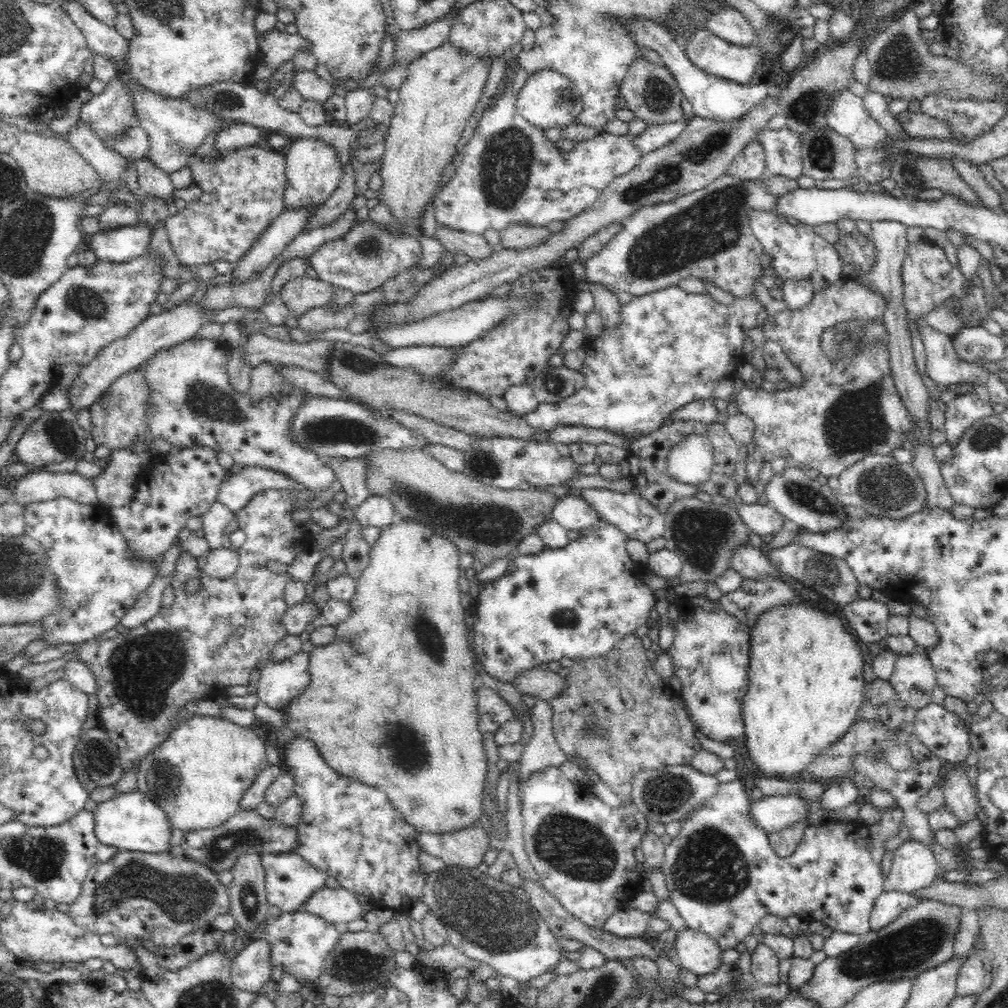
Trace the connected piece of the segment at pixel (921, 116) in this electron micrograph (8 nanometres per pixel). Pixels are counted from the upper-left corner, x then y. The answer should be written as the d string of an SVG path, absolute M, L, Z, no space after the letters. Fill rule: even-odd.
M906 110L896 119L912 138L930 139L930 141L952 141L954 139L954 129L950 127L948 121L930 116L922 111Z

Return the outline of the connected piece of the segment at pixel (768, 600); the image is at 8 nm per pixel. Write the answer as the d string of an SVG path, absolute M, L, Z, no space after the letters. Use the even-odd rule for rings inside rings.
M762 578L762 580L742 580L742 586L734 592L721 594L718 599L726 609L726 613L745 623L752 631L757 627L759 619L776 606L792 606L798 601L795 590L780 578Z

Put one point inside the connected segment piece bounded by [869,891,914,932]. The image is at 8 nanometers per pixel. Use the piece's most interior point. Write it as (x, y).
(890, 904)

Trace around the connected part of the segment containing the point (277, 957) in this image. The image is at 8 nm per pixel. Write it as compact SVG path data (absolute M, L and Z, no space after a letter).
M304 909L281 913L279 917L271 918L258 932L258 935L266 937L271 948L271 980L279 982L284 975L290 975L299 983L318 983L326 958L335 950L341 933L339 926Z

